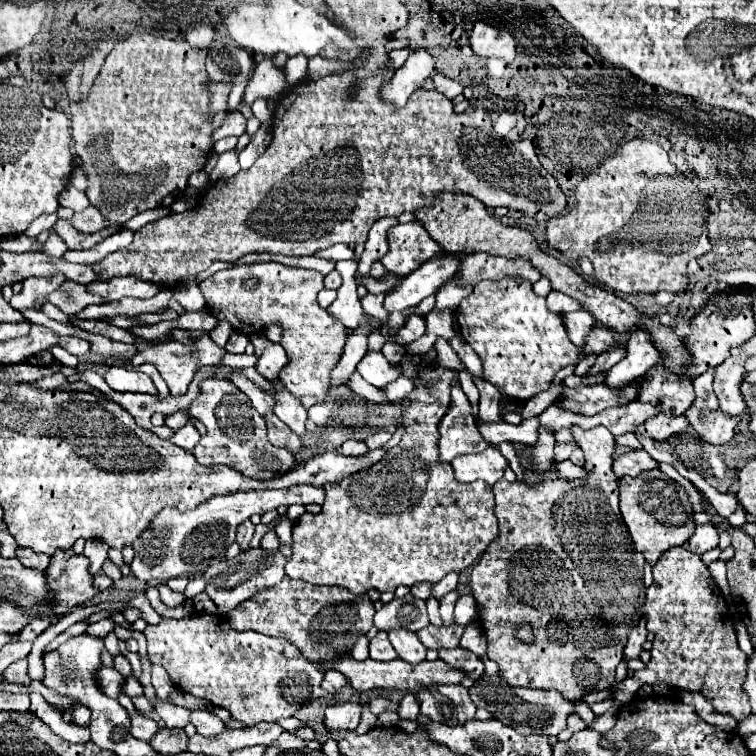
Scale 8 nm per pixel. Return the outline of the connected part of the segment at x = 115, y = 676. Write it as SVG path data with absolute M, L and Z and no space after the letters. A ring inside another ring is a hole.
M101 666L95 674L97 678L97 684L99 684L99 690L111 698L117 698L119 692L121 692L121 684L123 684L123 676L115 670L115 668L107 668L107 666Z

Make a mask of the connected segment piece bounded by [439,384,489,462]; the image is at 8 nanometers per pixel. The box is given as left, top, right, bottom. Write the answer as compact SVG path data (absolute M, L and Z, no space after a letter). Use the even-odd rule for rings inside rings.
M457 384L453 386L453 402L443 422L439 424L439 432L439 452L443 462L451 462L459 454L483 452L489 446L487 442L483 442L475 418L471 414L471 404Z

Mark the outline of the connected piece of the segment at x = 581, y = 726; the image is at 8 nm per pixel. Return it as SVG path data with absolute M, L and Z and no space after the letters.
M571 714L571 716L567 718L567 728L557 736L557 740L569 740L575 732L585 730L585 728L587 728L587 724L581 720L581 716L579 716L579 714Z

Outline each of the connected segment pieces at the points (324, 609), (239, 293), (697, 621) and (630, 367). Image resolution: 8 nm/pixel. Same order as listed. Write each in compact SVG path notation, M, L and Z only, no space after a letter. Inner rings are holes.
M283 578L279 584L253 594L249 600L233 608L227 618L237 632L257 630L267 636L281 636L295 642L309 662L323 662L331 666L339 654L353 648L357 636L367 634L373 626L373 602L367 594L353 596L349 590L337 586L315 586L303 580Z
M263 262L263 264L243 264L243 266L233 266L229 270L221 270L217 274L213 274L211 278L199 282L199 288L207 300L207 308L209 312L217 318L217 320L227 320L233 324L233 328L241 334L259 334L263 332L269 324L283 324L283 348L287 352L287 356L291 358L291 362L279 372L279 378L283 378L283 384L287 386L287 390L291 390L291 394L295 396L323 396L329 386L331 386L331 378L329 372L335 368L335 364L339 362L339 358L343 356L343 348L345 348L345 328L333 320L327 310L323 310L317 304L317 294L319 290L323 290L323 274L319 274L317 270L307 270L307 268L291 268L291 266L283 266L277 262Z
M685 548L667 550L653 566L653 586L647 590L645 614L647 630L655 634L652 641L651 662L647 670L629 674L619 684L611 686L613 702L631 702L643 684L665 682L673 688L701 692L719 714L729 714L737 722L751 716L751 706L745 690L741 688L745 678L745 652L737 646L733 624L727 620L727 604L715 586L707 566L697 554Z
M645 328L631 332L627 340L627 356L607 372L607 386L625 386L627 382L643 376L651 366L661 364L663 356Z

